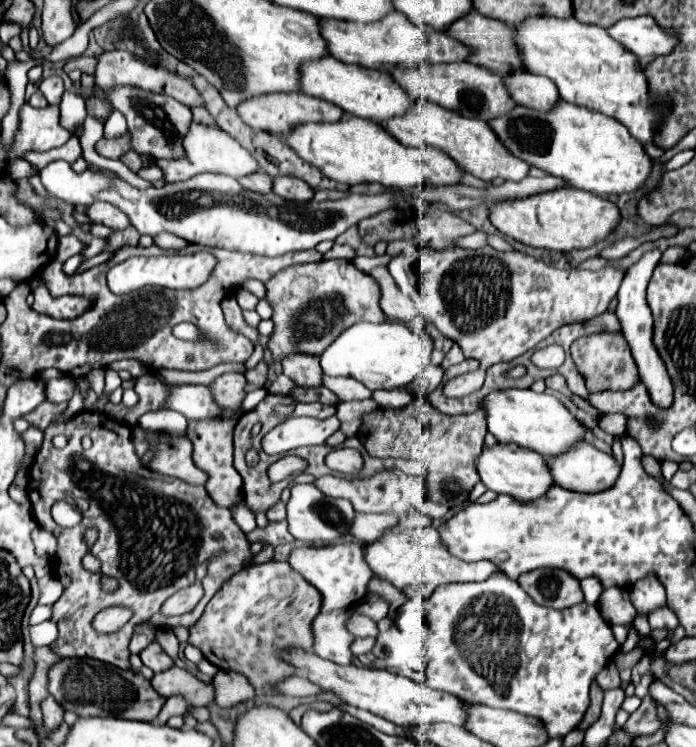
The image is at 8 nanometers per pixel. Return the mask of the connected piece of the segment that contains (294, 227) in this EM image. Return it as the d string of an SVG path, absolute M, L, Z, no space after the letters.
M65 160L49 162L41 170L43 186L57 198L67 200L75 206L89 206L97 200L105 200L121 208L139 234L155 236L159 232L171 232L191 244L201 246L217 246L235 252L263 254L263 256L281 256L295 250L315 248L323 240L335 240L349 226L359 220L373 216L381 210L397 206L399 196L387 192L379 196L361 196L351 194L343 200L327 200L327 202L295 202L283 200L281 196L255 194L247 192L235 178L223 174L199 174L183 182L165 184L163 188L147 188L137 190L129 182L117 178L109 180L103 174L85 170L83 174L75 174L71 164Z

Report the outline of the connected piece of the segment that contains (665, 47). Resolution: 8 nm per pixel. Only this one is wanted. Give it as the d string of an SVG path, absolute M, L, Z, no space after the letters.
M649 15L623 18L611 28L607 28L607 32L613 40L633 52L637 58L665 56L677 44L677 38L665 34Z

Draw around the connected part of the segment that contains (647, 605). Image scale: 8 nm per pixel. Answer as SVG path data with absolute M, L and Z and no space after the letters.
M645 576L643 580L637 580L631 590L631 602L637 608L637 612L653 612L661 606L665 606L665 588L659 584L657 576Z

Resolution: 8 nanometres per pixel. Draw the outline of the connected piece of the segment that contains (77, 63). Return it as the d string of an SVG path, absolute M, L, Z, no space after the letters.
M79 56L73 60L73 70L81 70L81 72L93 72L95 70L95 58L87 58L87 56Z

